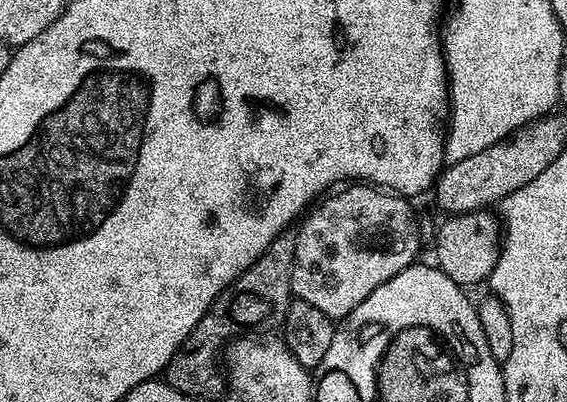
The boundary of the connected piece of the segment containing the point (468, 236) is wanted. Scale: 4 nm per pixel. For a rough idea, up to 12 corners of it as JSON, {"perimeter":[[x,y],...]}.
{"perimeter":[[493,211],[450,214],[436,267],[463,286],[489,281],[502,251]]}

